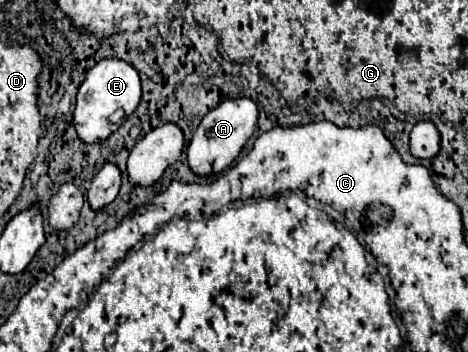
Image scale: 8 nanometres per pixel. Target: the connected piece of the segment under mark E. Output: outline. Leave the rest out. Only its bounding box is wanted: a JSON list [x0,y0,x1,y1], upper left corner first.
[74,59,140,143]

